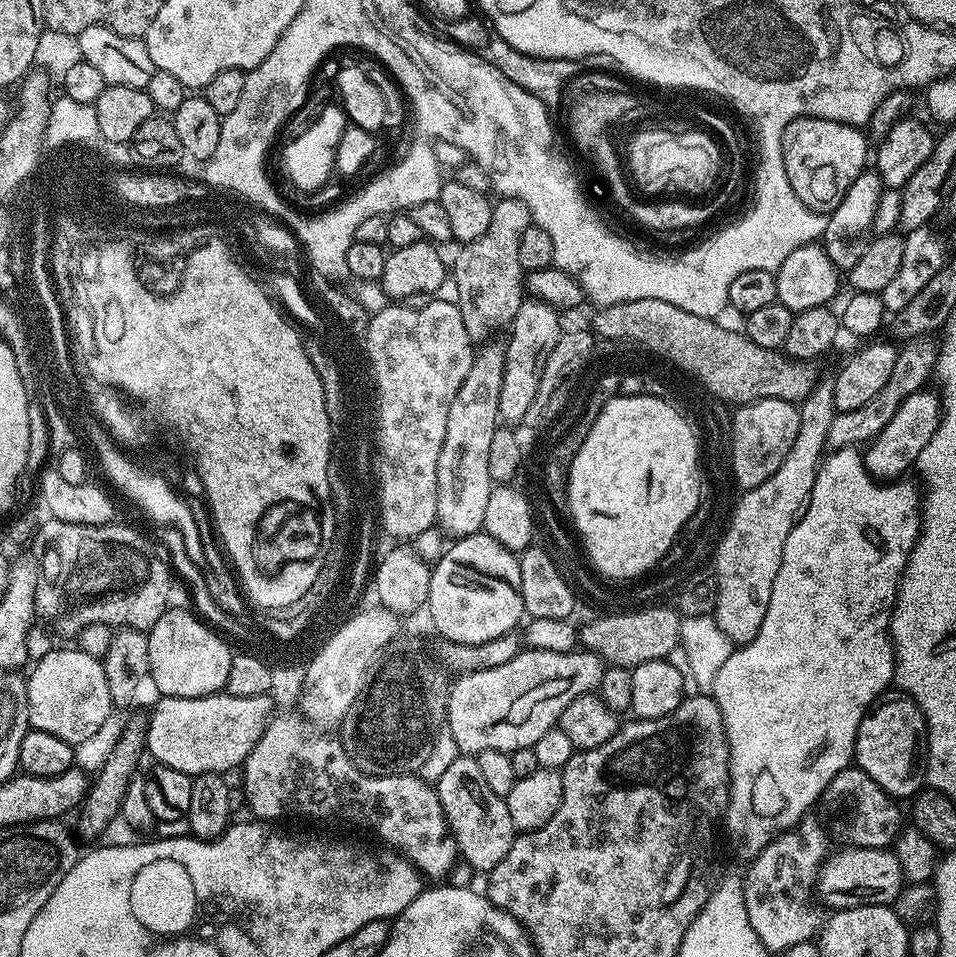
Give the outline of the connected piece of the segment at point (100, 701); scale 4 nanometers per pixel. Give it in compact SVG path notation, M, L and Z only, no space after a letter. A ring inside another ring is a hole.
M53 648L27 675L27 714L32 728L45 730L62 741L79 746L94 737L114 709L103 661L77 648Z

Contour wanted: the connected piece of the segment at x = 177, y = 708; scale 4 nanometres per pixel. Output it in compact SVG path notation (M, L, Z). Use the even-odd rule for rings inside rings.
M227 694L198 698L160 696L148 716L147 755L152 755L157 765L182 770L182 774L191 777L203 772L228 774L231 768L239 769L243 765L264 733L274 712L272 699L271 695L258 698L238 698Z

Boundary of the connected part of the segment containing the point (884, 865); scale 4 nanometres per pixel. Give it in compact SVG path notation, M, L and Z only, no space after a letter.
M844 846L841 852L836 851L825 861L820 868L820 878L818 881L819 895L824 895L823 903L829 904L829 909L839 910L842 908L857 908L863 904L887 904L895 905L898 894L905 886L902 866L898 866L898 858L895 851L888 848L853 848Z

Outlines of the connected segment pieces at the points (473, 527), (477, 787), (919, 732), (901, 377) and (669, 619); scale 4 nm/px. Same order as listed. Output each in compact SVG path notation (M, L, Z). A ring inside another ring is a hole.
M492 338L492 348L485 348L481 343L480 346L484 349L482 352L476 348L475 353L480 355L480 360L474 356L472 361L475 362L476 368L470 366L470 374L466 374L466 382L462 382L462 386L458 386L458 394L454 394L454 402L450 402L450 414L446 417L446 438L442 442L442 454L438 454L438 510L436 511L436 519L439 527L443 528L445 533L451 534L453 537L459 538L462 536L472 536L474 533L481 531L486 518L486 506L488 505L492 486L494 481L490 478L490 442L493 441L494 432L501 423L500 411L498 410L498 397L502 395L502 376L506 374L506 350L505 341L500 338Z
M460 754L446 769L446 774L434 784L438 802L442 802L448 830L456 840L458 856L463 863L470 865L477 873L487 874L506 858L510 846L518 835L510 818L508 801L505 797L493 794L480 769L475 755Z
M892 690L868 709L856 735L855 767L861 768L893 798L915 797L926 784L928 727L920 707L909 696Z
M931 335L916 336L912 340L905 340L899 345L894 362L894 371L886 381L886 386L866 402L866 406L858 406L858 410L846 410L837 412L834 422L830 422L828 431L828 448L835 450L838 448L851 448L863 445L871 441L883 428L890 418L894 418L896 411L910 398L910 394L921 391L928 379L933 379L936 372L936 361L938 359L938 344L932 341Z
M664 606L659 611L645 615L623 616L613 620L597 621L592 618L585 628L579 629L578 638L587 651L593 652L609 665L631 670L642 662L671 657L671 652L677 651L681 619L679 611L672 606Z

